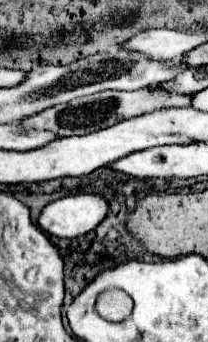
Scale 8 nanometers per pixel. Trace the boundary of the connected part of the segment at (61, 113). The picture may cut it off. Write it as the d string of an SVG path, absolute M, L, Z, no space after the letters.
M144 87L138 91L100 91L88 97L74 99L64 105L50 107L38 115L32 115L20 121L20 125L32 127L32 129L48 129L48 131L54 131L58 137L88 135L88 133L112 127L124 119L144 115L148 111L162 111L168 107L188 107L190 101L192 101L192 95L174 95L174 91L162 91L162 89L152 89L152 87Z

